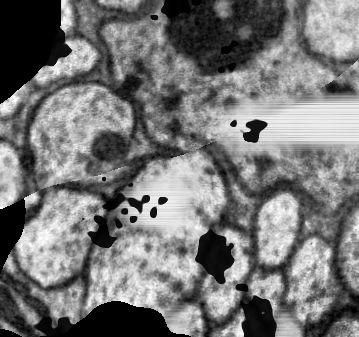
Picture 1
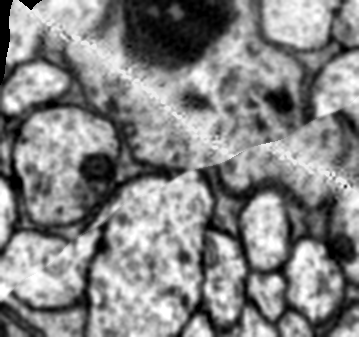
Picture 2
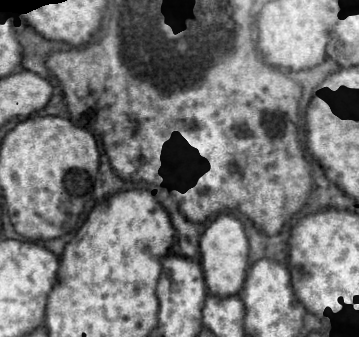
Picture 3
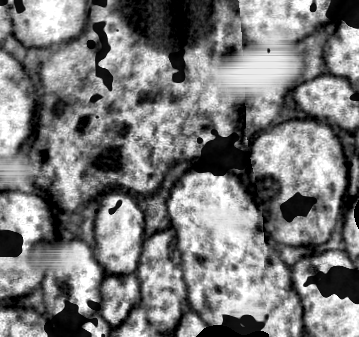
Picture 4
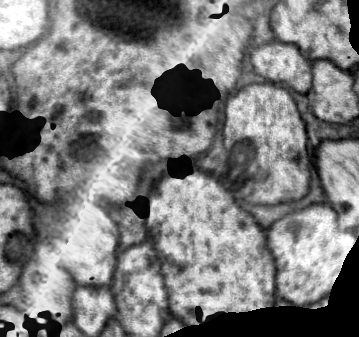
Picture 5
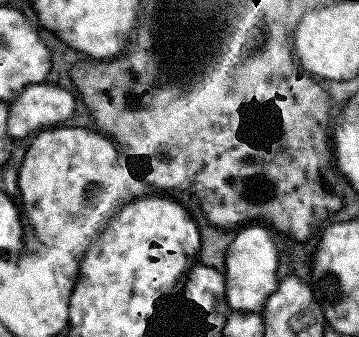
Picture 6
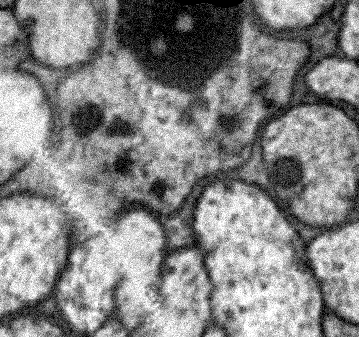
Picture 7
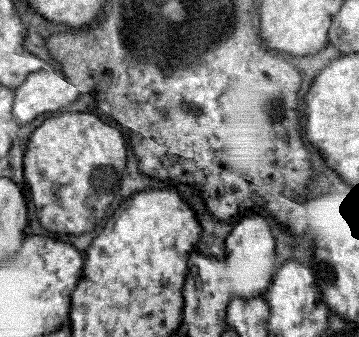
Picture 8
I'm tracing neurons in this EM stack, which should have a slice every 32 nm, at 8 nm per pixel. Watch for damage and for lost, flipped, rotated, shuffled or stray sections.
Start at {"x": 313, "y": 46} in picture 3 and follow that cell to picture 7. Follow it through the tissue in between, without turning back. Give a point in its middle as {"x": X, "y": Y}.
{"x": 62, "y": 27}

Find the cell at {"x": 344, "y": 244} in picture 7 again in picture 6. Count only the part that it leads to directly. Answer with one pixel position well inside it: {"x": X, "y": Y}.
{"x": 32, "y": 301}

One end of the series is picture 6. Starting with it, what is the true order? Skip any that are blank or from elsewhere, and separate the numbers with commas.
6, 5, 4, 2, 8, 3, 1, 7

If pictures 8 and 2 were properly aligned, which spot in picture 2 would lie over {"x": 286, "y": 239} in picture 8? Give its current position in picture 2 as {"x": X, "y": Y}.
{"x": 299, "y": 214}

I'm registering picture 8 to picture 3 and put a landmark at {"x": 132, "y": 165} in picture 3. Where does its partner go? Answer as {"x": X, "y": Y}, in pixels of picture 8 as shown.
{"x": 159, "y": 162}

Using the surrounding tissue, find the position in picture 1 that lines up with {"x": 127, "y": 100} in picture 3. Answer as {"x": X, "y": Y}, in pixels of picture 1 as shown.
{"x": 169, "y": 73}

